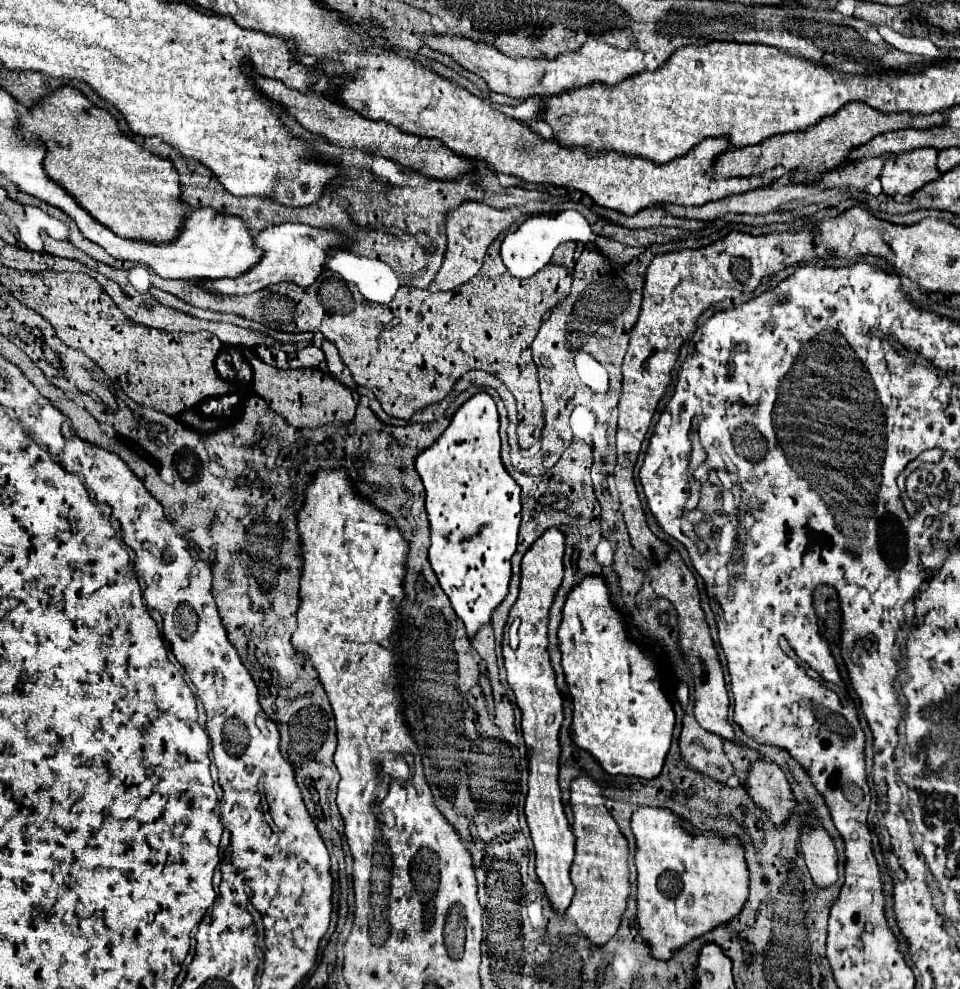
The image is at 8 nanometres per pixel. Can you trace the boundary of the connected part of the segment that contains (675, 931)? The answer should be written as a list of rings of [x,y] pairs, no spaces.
[[[638,807],[630,819],[630,827],[632,827],[632,833],[636,837],[636,855],[634,855],[634,865],[638,869],[638,893],[636,893],[636,905],[638,905],[638,911],[636,911],[636,919],[638,919],[638,927],[642,931],[642,939],[648,939],[648,947],[650,947],[650,955],[654,959],[660,959],[660,961],[666,961],[672,957],[674,951],[680,951],[682,947],[686,947],[692,939],[698,939],[702,937],[704,933],[720,927],[722,923],[730,923],[744,907],[746,899],[748,899],[748,869],[746,869],[746,863],[744,863],[744,849],[740,845],[740,841],[736,837],[720,837],[720,835],[714,835],[714,833],[704,833],[704,835],[698,835],[698,837],[692,837],[690,833],[686,833],[682,829],[682,819],[676,817],[672,811],[668,809],[658,809],[658,807]]]

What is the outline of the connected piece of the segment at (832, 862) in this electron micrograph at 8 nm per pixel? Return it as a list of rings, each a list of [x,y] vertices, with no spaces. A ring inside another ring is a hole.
[[[810,829],[802,839],[802,855],[818,887],[828,887],[836,881],[836,851],[824,829]]]

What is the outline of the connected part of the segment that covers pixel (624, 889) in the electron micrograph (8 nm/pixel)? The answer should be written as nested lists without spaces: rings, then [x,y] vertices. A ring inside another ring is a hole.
[[[580,775],[578,779],[572,781],[570,805],[574,813],[572,831],[576,835],[576,855],[574,855],[570,877],[576,887],[576,893],[566,915],[576,921],[578,929],[594,945],[604,945],[616,935],[630,893],[628,861],[626,861],[628,843],[620,833],[616,821],[604,807],[604,797],[600,793],[598,783],[594,783],[592,777]]]

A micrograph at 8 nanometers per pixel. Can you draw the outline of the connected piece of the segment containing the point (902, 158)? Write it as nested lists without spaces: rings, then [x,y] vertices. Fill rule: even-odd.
[[[918,149],[918,151],[904,151],[898,155],[890,155],[882,167],[882,189],[886,195],[912,195],[914,191],[922,189],[926,183],[936,181],[940,171],[936,167],[934,149]]]

